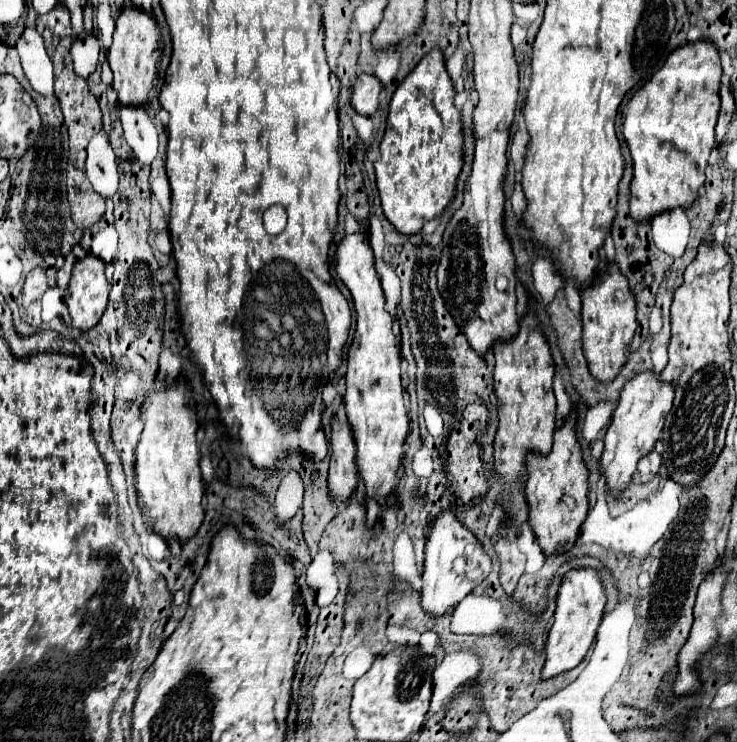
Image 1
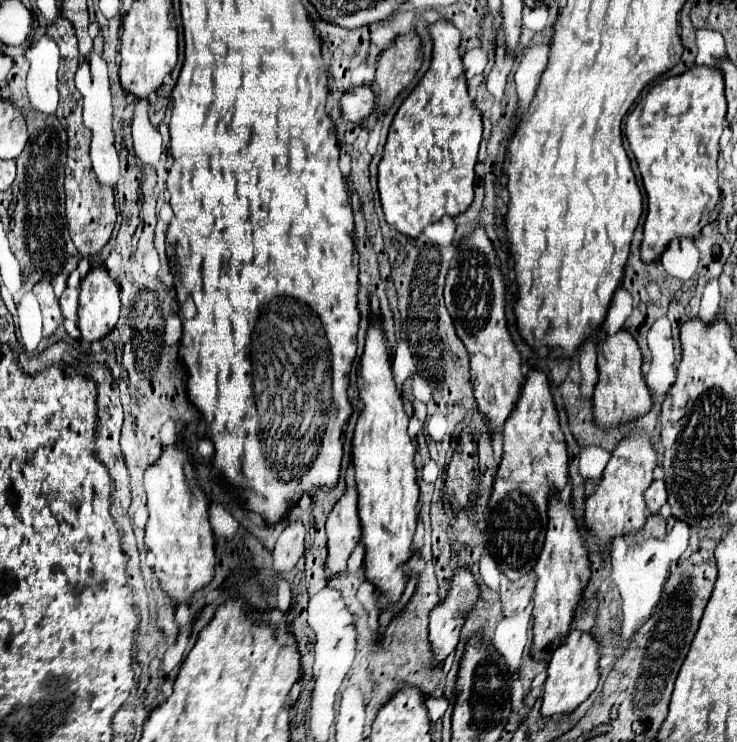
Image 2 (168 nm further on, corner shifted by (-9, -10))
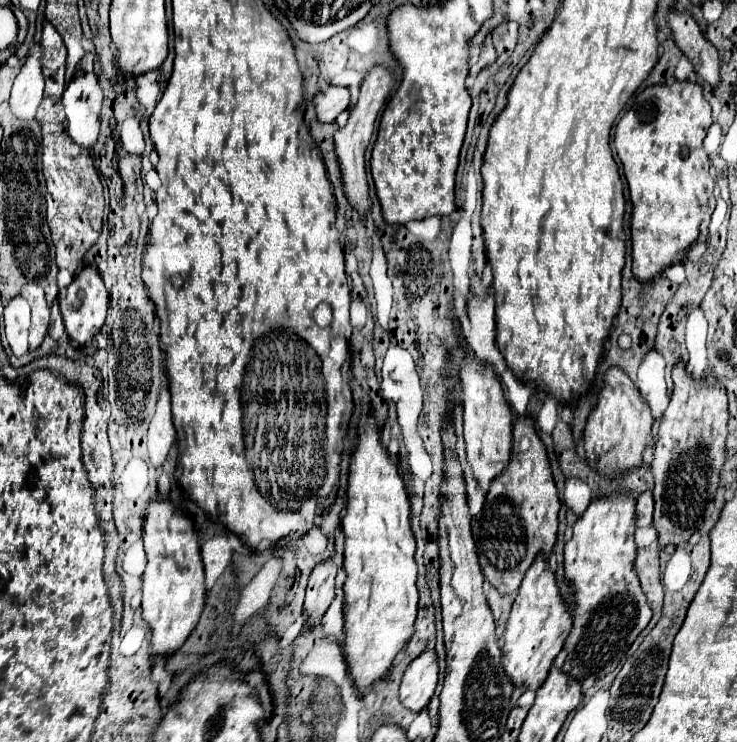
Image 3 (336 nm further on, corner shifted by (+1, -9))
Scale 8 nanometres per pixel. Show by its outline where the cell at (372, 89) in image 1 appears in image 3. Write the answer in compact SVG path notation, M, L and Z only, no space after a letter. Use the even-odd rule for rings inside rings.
M329 87L315 95L315 115L319 123L333 123L335 117L349 107L349 89Z

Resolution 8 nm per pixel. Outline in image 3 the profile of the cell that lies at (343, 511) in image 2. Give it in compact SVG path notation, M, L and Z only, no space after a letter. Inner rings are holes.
M333 557L319 563L313 569L307 585L307 597L303 603L303 613L307 615L305 627L321 625L321 619L335 595L335 573L337 573L337 565Z

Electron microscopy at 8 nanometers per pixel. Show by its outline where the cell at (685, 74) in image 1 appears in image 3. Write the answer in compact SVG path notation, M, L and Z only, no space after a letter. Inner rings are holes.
M675 81L669 85L653 85L639 93L629 111L621 117L615 127L615 149L623 163L625 179L629 185L631 197L631 257L633 257L633 275L641 283L651 283L659 277L669 265L683 263L683 257L691 243L701 233L701 223L709 211L715 209L713 197L713 179L709 175L709 157L703 149L703 139L707 135L711 119L711 105L703 97L703 87L691 81Z

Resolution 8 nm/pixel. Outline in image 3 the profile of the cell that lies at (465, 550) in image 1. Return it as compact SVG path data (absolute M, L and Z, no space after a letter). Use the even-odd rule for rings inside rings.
M429 649L409 665L399 691L399 699L407 709L415 713L427 709L437 687L437 669L437 655Z

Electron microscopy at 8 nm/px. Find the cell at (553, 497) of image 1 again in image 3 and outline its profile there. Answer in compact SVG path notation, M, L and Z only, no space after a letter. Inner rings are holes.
M537 557L519 587L503 633L503 669L509 681L525 691L537 691L547 679L555 657L561 653L571 625L571 613L559 595L555 575L551 573L549 563L543 557Z

